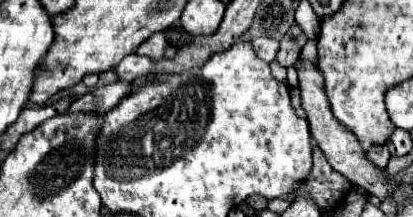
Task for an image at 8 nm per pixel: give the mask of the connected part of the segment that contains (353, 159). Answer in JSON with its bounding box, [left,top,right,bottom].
[296,60,396,200]

